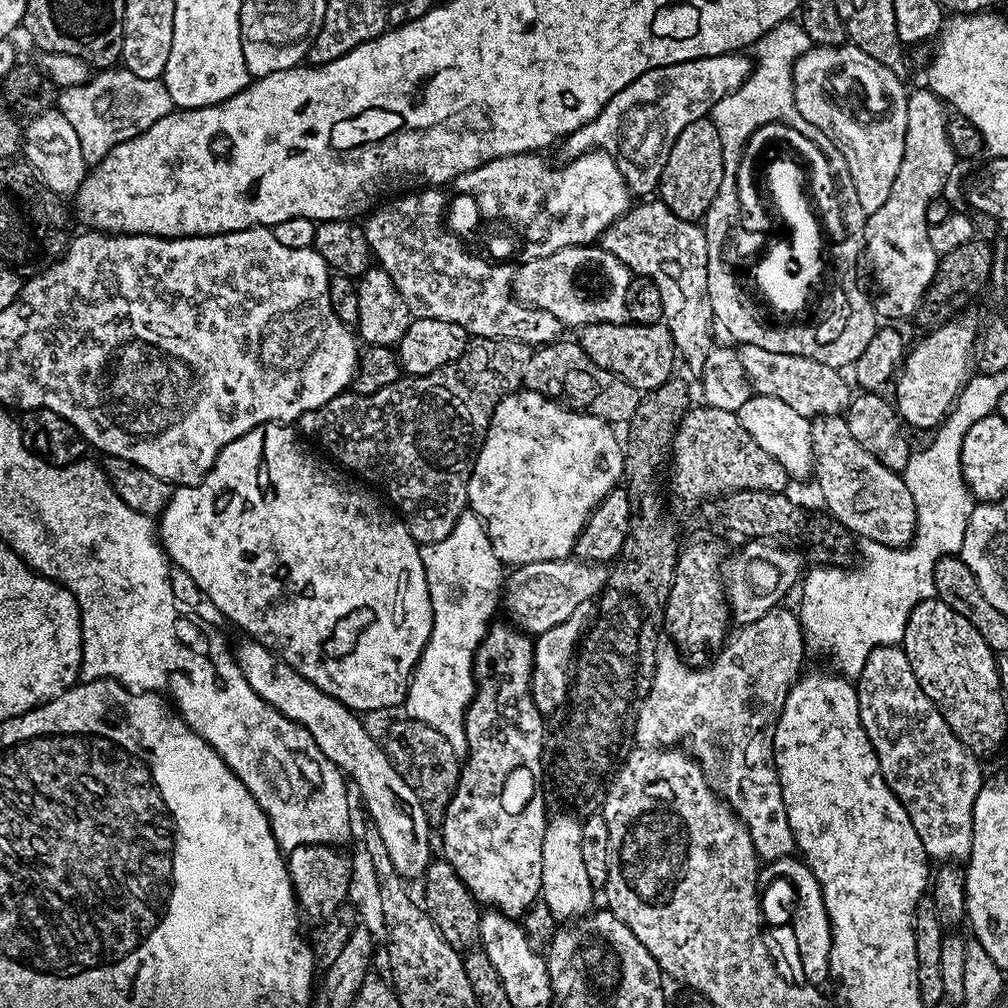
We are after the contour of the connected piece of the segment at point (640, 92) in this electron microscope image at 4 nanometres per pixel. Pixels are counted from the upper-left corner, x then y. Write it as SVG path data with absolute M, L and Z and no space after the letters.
M729 54L652 68L614 94L589 124L564 137L565 157L583 156L593 149L608 152L620 165L629 192L655 193L678 134L690 122L705 119L719 100L738 90L753 67L753 61L744 54Z

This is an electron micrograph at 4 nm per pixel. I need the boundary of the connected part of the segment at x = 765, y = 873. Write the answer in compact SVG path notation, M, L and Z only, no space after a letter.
M784 857L782 859L769 861L761 869L761 877L769 879L775 875L790 876L794 880L793 884L798 891L798 904L795 914L790 923L790 931L796 935L796 948L800 952L804 952L804 976L803 979L809 985L823 985L823 980L829 979L828 959L830 958L830 950L832 949L832 923L828 917L828 911L824 905L824 899L821 894L821 886L810 867L797 857Z

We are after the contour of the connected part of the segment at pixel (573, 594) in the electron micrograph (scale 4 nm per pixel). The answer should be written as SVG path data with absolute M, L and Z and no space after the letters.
M569 558L566 560L543 560L530 562L513 567L507 573L502 585L502 608L508 611L507 619L520 631L531 634L533 637L541 636L546 630L558 626L558 622L566 622L578 606L595 601L604 591L608 583L609 569L602 564L587 564L585 560Z

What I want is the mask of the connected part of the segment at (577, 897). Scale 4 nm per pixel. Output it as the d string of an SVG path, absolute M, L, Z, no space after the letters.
M553 815L549 819L542 838L540 894L546 906L550 906L550 914L554 914L560 922L571 922L586 916L594 908L592 904L594 889L590 882L590 874L586 874L586 865L582 862L581 821L575 815L572 816Z

